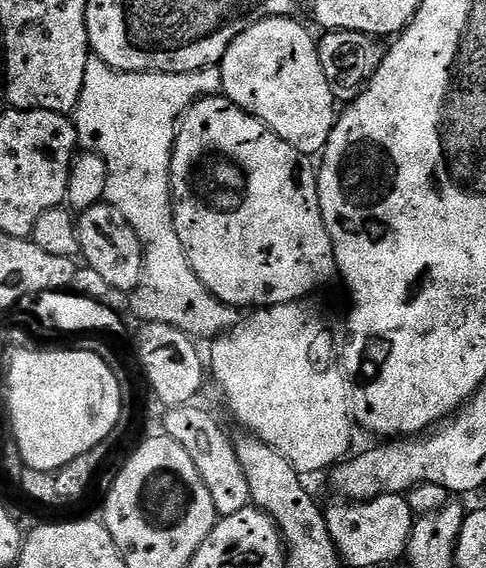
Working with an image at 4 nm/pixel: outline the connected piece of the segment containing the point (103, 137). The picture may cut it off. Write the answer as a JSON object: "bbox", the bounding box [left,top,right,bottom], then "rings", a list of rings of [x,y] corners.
{"bbox":[74,55,354,475],"rings":[[[95,55],[89,56],[86,63],[86,79],[84,86],[80,92],[80,101],[76,104],[74,110],[74,124],[76,126],[76,135],[81,146],[84,145],[88,149],[93,149],[95,156],[104,162],[108,178],[106,179],[106,191],[104,192],[103,200],[109,205],[118,207],[118,211],[122,211],[122,215],[126,215],[126,223],[130,223],[130,227],[134,227],[134,231],[138,235],[138,239],[144,248],[144,270],[142,271],[142,279],[138,283],[138,287],[130,295],[130,309],[141,317],[141,322],[147,323],[166,323],[170,327],[178,327],[183,333],[187,333],[193,339],[201,339],[200,337],[216,337],[219,333],[224,333],[227,329],[232,329],[229,333],[224,333],[212,345],[212,361],[210,357],[210,373],[216,376],[216,381],[220,384],[220,389],[224,392],[224,397],[228,400],[228,405],[232,408],[232,413],[238,420],[244,424],[243,428],[254,434],[258,439],[262,439],[270,447],[274,447],[274,451],[281,453],[301,475],[309,475],[308,473],[320,473],[331,470],[333,467],[340,464],[349,456],[348,448],[352,445],[352,425],[354,429],[354,409],[353,406],[348,406],[348,385],[344,382],[344,373],[340,370],[340,365],[336,362],[336,341],[332,338],[332,333],[328,330],[328,317],[312,302],[312,299],[301,299],[299,301],[291,301],[285,305],[270,305],[266,309],[257,309],[249,312],[245,321],[240,321],[236,325],[237,310],[232,306],[224,304],[205,287],[198,279],[198,275],[194,275],[194,271],[190,267],[190,263],[184,254],[182,247],[182,239],[178,239],[178,231],[174,227],[174,215],[172,214],[172,148],[176,145],[176,134],[178,126],[188,108],[201,97],[214,97],[223,90],[222,75],[219,68],[213,67],[210,69],[199,69],[198,71],[190,71],[189,73],[123,73],[121,69],[112,69],[108,66],[101,57]]]}

